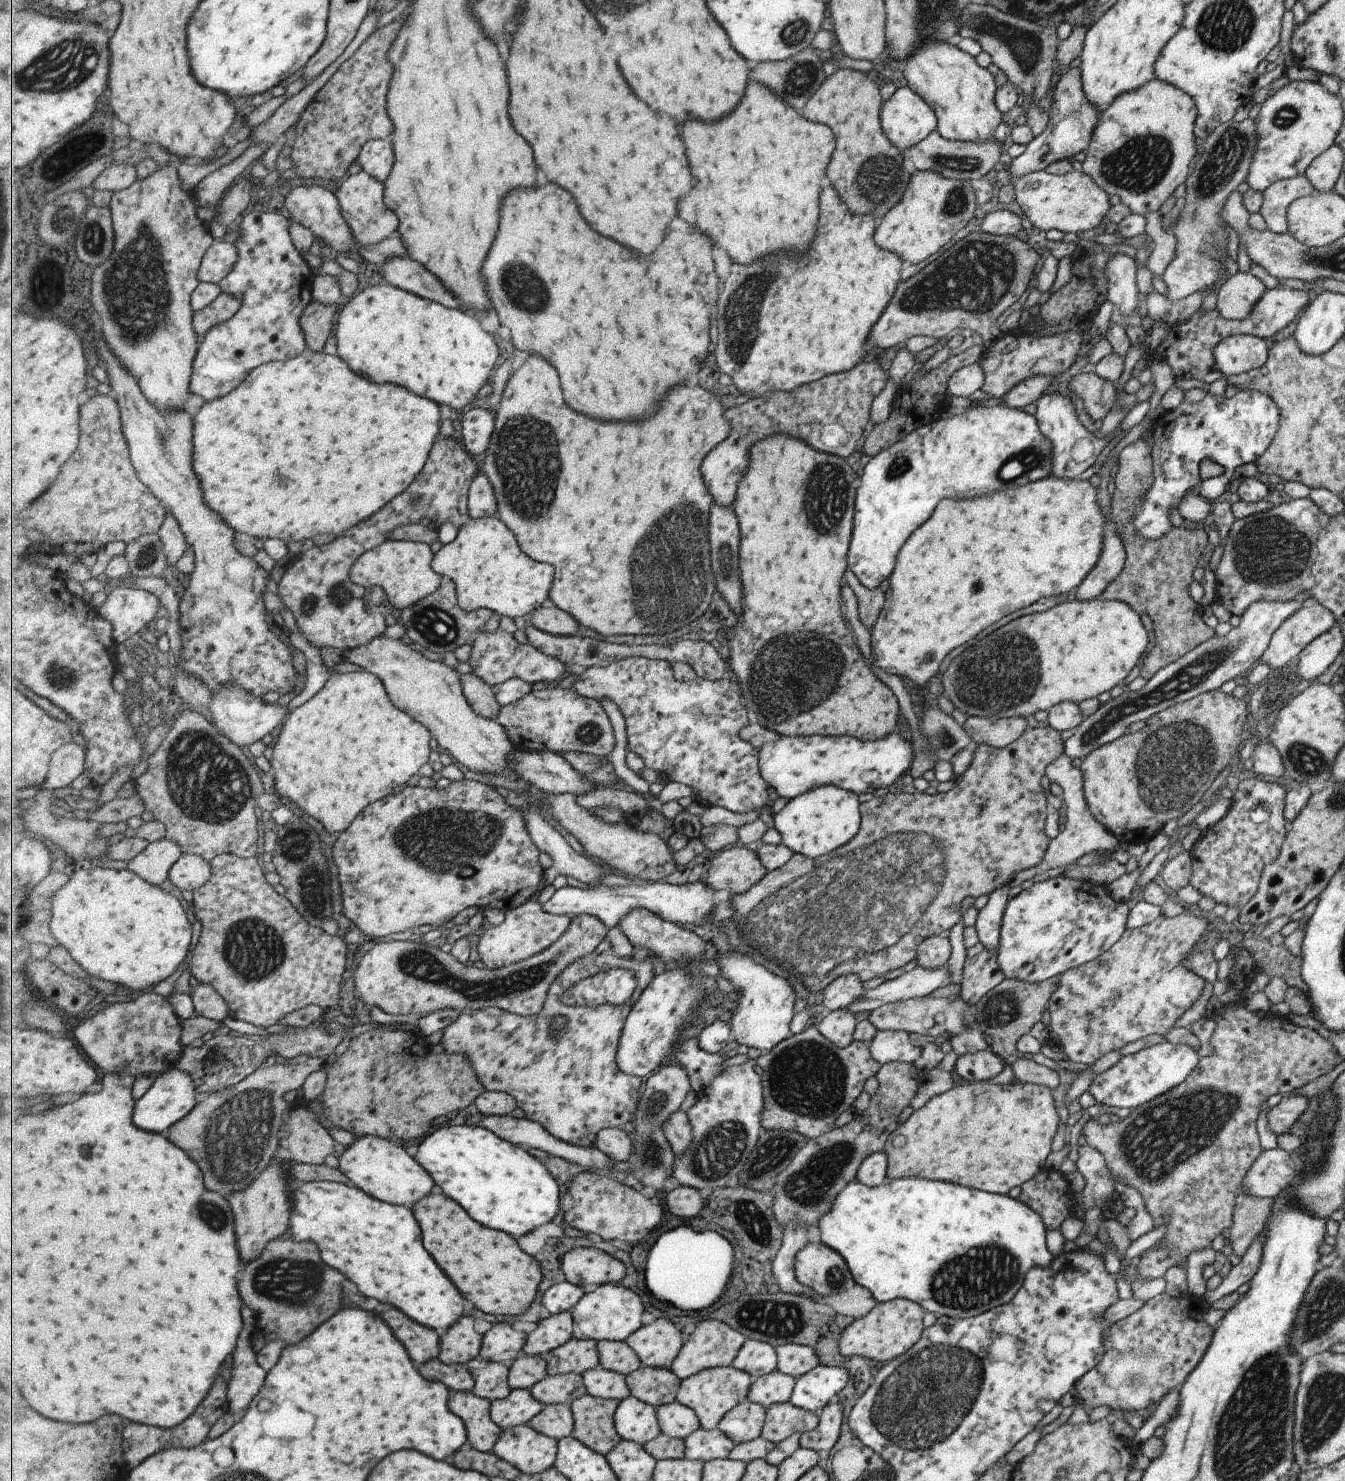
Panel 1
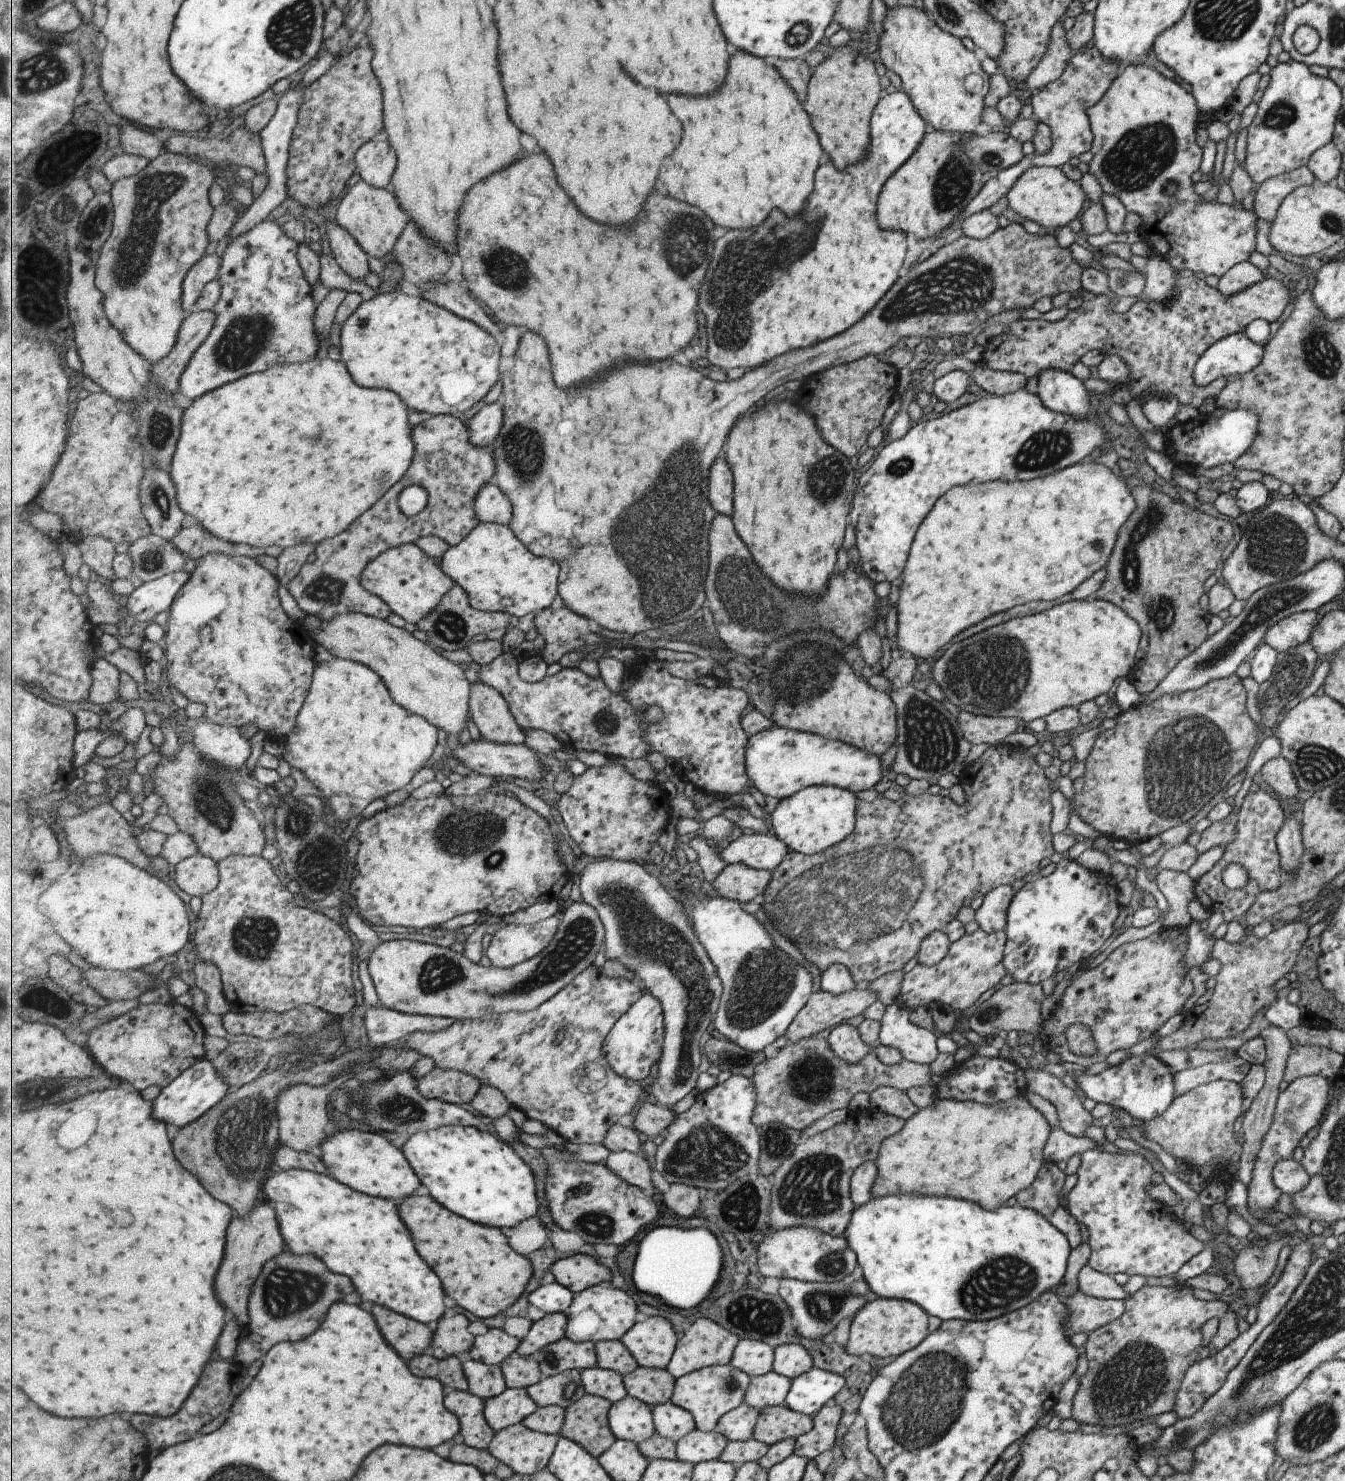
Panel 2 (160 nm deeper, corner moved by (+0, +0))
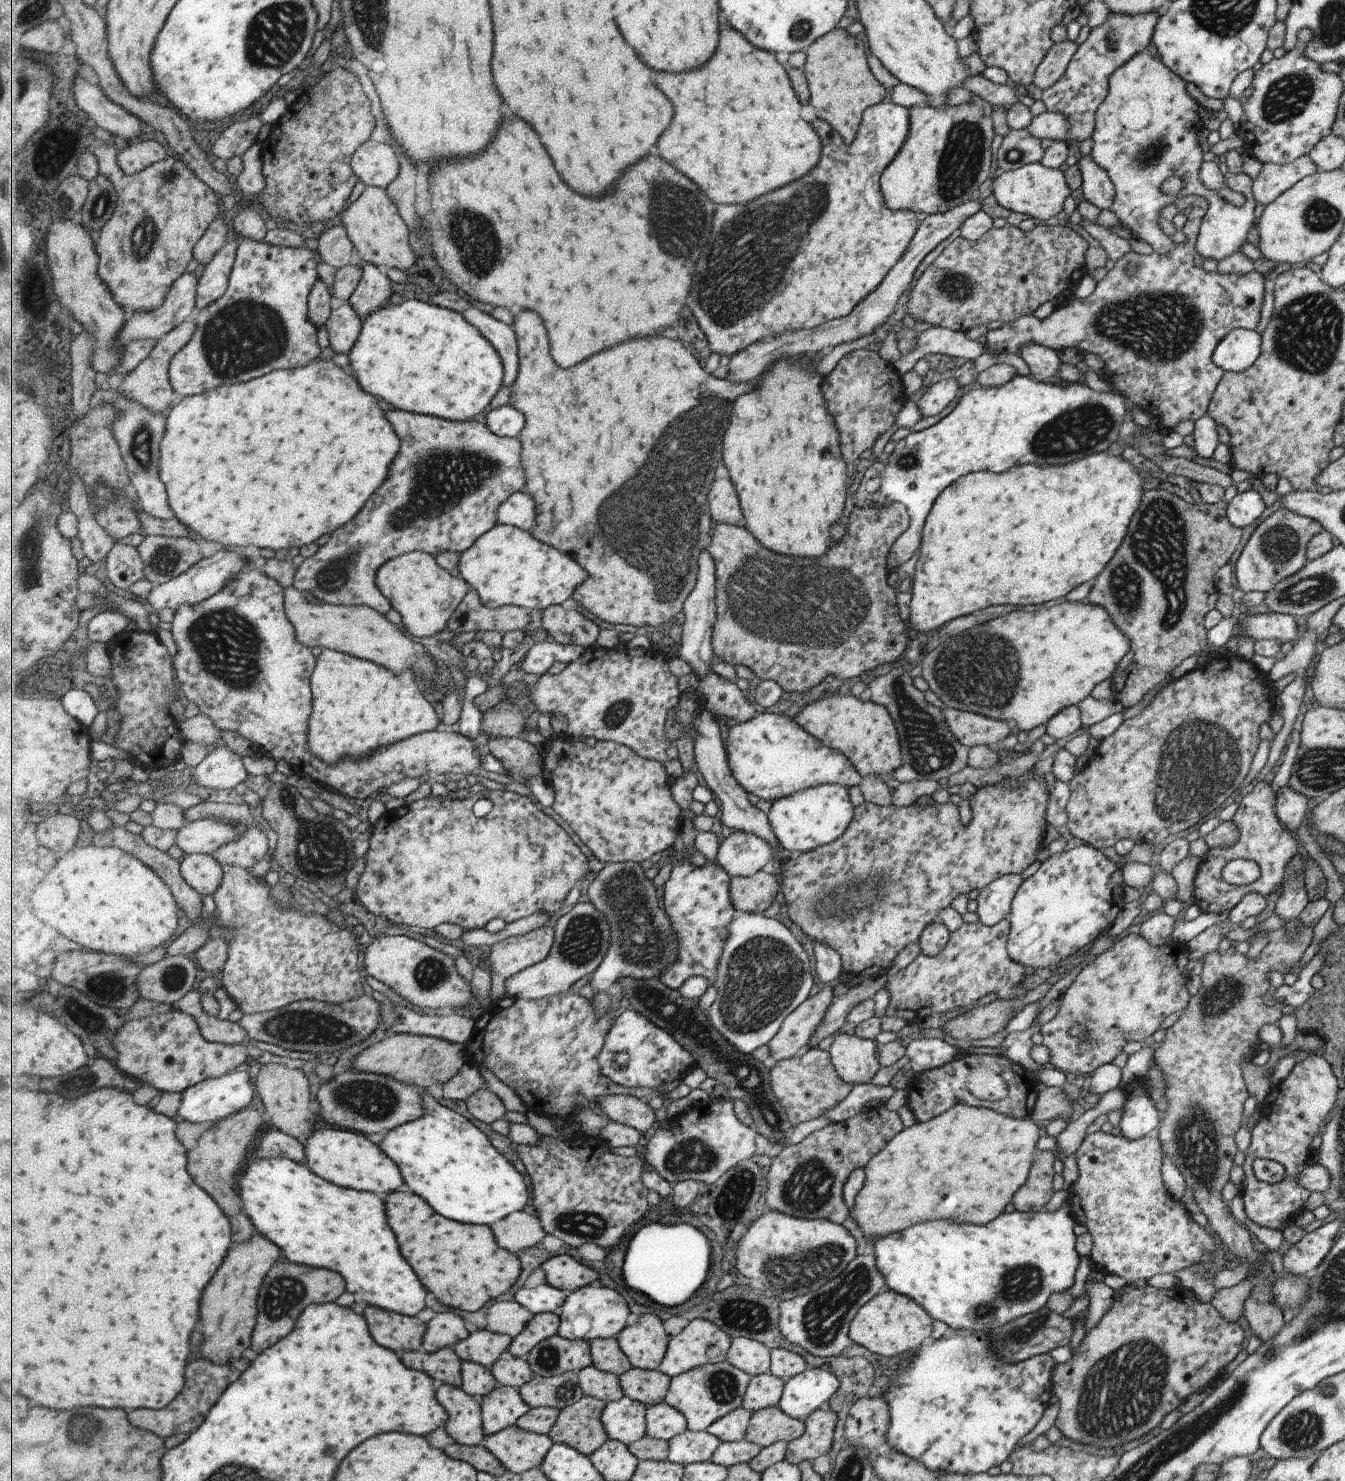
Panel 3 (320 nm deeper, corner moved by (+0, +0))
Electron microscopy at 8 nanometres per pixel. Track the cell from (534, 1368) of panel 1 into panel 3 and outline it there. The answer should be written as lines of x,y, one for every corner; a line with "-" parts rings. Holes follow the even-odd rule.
507,1351
490,1367
499,1384
520,1389
535,1376
531,1363
524,1357
516,1357

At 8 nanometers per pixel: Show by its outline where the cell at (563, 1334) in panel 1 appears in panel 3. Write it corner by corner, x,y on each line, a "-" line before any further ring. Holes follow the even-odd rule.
557,1313
536,1314
525,1327
525,1330
514,1337
509,1352
516,1357
527,1358
528,1354
538,1345
558,1334
561,1319

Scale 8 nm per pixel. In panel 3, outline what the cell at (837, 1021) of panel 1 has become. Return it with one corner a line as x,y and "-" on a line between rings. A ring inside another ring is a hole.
879,1032
874,1040
860,1039
858,1036
838,1034
828,1051
836,1075
850,1085
869,1083
880,1066
876,1059
877,1044
897,1041
907,1043
896,1037
895,1032

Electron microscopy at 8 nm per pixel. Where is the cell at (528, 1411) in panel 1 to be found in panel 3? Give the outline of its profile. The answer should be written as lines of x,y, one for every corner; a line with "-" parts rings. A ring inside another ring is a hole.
501,1384
480,1401
487,1438
512,1427
521,1416
532,1409
518,1389

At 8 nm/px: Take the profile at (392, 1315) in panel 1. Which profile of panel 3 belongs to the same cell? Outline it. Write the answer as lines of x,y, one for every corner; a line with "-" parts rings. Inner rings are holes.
368,1305
363,1314
373,1336
379,1344
393,1348
395,1352
422,1350
428,1325
417,1317
388,1311
375,1305

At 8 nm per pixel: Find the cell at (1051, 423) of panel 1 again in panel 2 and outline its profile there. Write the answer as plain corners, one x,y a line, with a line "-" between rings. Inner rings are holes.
1046,368
1036,374
1037,395
1041,399
1044,407
1055,411
1060,415
1066,414
1073,417
1076,421
1087,419
1087,416
1093,415
1091,411
1091,403
1085,396
1085,389
1081,381
1075,378
1070,371
1062,371
1061,369

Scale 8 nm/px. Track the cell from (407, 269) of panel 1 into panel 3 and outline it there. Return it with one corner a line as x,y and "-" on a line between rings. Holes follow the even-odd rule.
474,307
461,314
474,327
480,329
500,352
501,358
504,361
504,384
512,388
520,375
520,352
515,330
509,324
499,322
490,314
485,314
485,312
481,312
481,310
477,310

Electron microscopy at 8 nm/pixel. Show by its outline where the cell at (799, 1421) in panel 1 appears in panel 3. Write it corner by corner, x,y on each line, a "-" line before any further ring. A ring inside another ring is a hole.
778,1407
764,1408
755,1412
752,1416
746,1439
749,1442
757,1443
762,1449
764,1449
775,1441
789,1442
791,1439
796,1439
799,1435
803,1434
804,1427
805,1424
802,1421
790,1417

